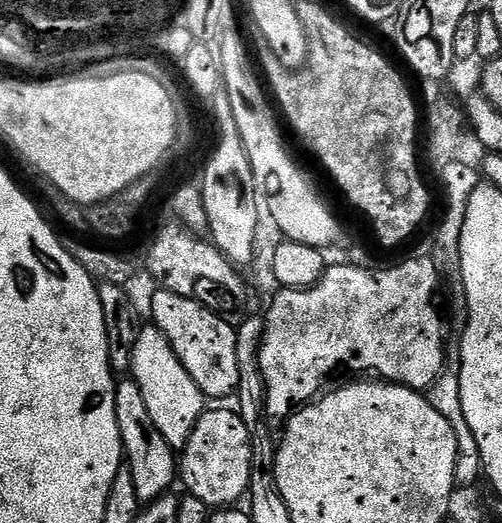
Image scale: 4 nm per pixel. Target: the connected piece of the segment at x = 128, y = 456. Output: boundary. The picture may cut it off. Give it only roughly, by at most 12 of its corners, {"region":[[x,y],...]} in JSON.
{"region":[[132,378],[115,385],[117,427],[137,498],[172,488],[176,454]]}

